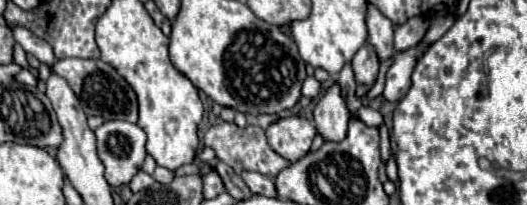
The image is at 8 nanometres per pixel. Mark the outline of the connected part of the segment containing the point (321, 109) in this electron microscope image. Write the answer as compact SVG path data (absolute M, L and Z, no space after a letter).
M334 82L314 108L314 122L324 140L344 140L346 126L350 122L350 110L342 96L340 84Z

